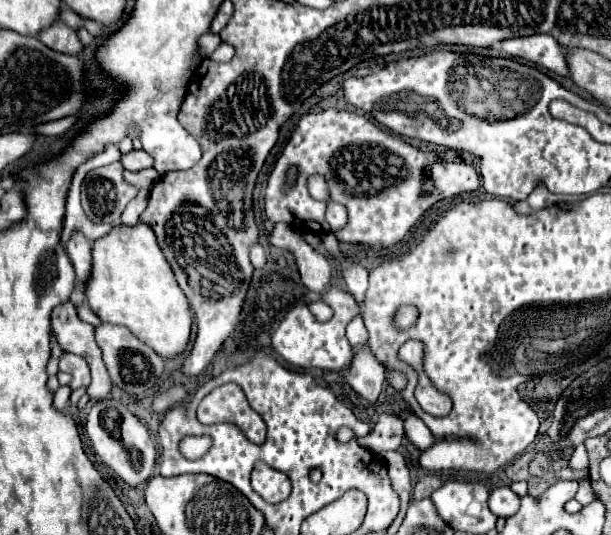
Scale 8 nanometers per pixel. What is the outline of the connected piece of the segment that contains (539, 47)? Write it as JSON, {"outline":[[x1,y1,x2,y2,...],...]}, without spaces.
{"outline":[[536,33,536,35,528,35,528,37,512,37,512,39,500,41,500,47,510,57,538,63,554,73,568,75,564,51,552,35]]}

